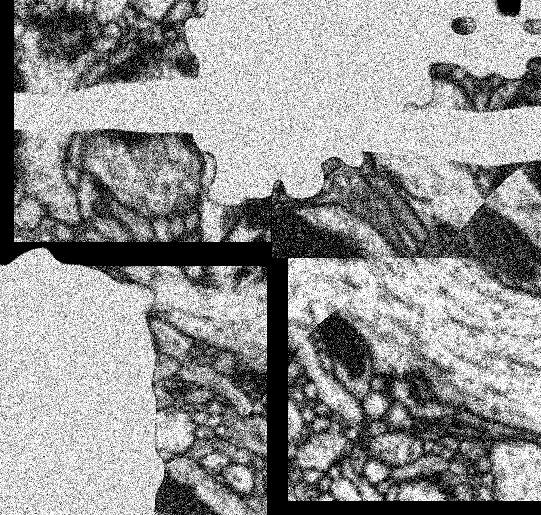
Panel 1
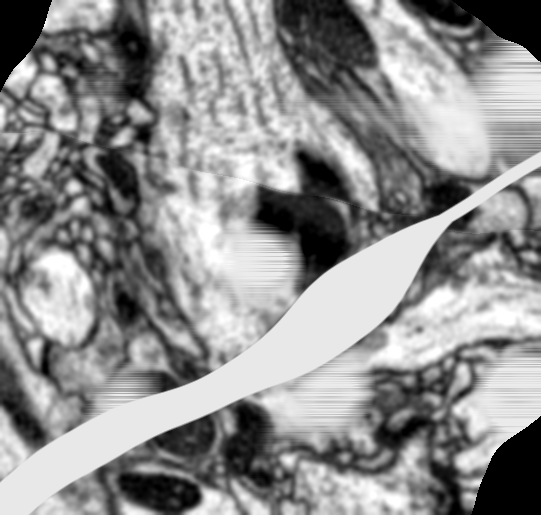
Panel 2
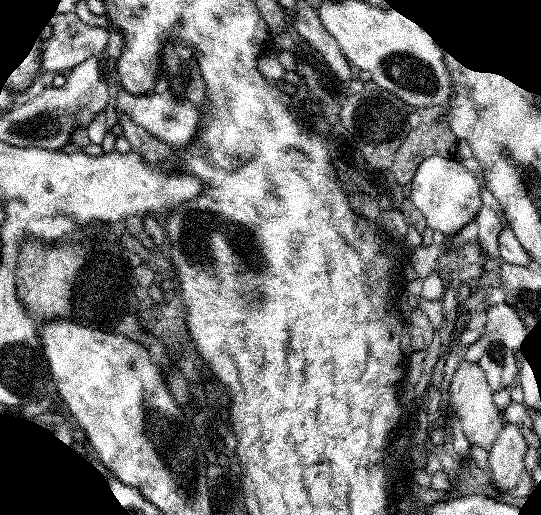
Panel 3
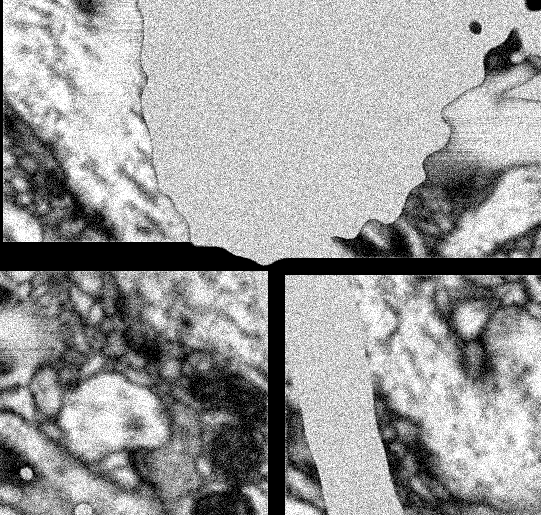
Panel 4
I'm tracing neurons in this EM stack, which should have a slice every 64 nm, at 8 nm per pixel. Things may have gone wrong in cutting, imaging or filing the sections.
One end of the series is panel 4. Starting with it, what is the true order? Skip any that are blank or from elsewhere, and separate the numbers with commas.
4, 3, 2, 1

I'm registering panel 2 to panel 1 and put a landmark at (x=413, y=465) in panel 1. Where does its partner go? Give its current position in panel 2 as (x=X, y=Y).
(x=80, y=98)

